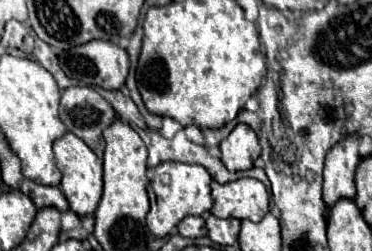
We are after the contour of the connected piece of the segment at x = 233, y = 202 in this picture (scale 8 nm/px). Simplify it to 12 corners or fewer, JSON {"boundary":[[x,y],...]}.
{"boundary":[[263,182],[211,184],[217,218],[259,222],[269,208]]}

